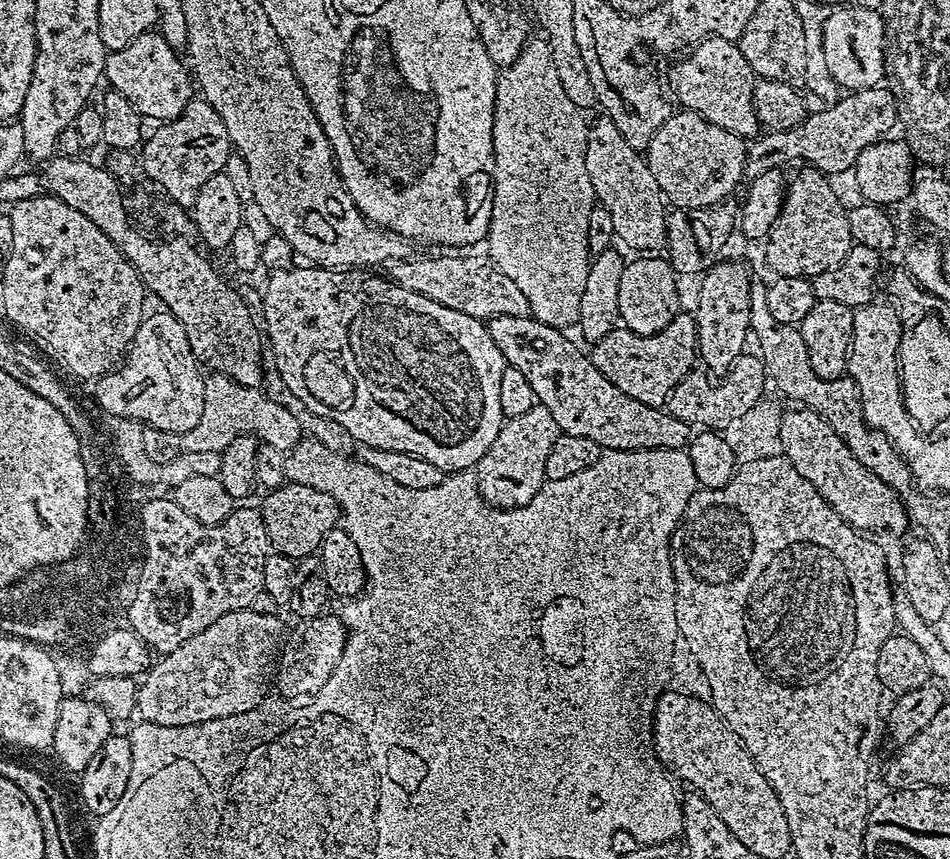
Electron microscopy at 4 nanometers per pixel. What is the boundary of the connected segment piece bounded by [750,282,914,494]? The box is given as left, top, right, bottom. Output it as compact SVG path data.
M758 282L752 284L752 293L750 294L750 324L751 335L760 343L758 355L764 362L767 375L776 383L776 388L784 396L789 396L792 400L797 400L797 405L809 408L817 412L826 422L830 422L834 434L850 446L854 458L866 466L886 486L890 486L894 491L901 494L907 493L909 487L913 487L914 481L912 471L908 468L908 463L897 454L896 449L892 447L892 441L880 431L879 428L871 428L864 421L864 411L860 401L860 391L853 382L852 377L845 374L836 380L827 380L818 378L814 374L814 366L810 366L810 353L806 350L806 341L802 339L799 327L795 324L776 324L774 314L770 314L770 305L766 302L768 294L768 284Z

